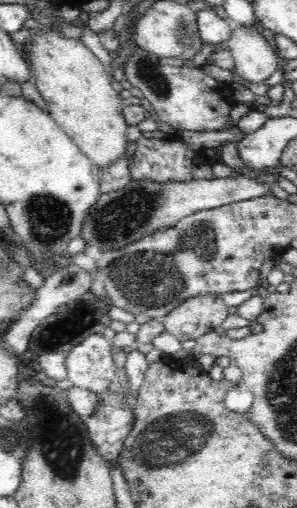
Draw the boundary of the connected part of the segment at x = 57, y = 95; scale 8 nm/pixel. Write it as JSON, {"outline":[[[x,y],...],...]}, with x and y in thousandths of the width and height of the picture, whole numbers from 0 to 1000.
{"outline":[[[114,61],[88,96],[108,104],[101,128],[118,175],[155,197],[172,232],[340,335],[377,329],[421,305],[434,246],[411,220],[424,205],[377,173],[354,128],[290,89],[276,89],[276,81],[249,81],[175,61]]]}

